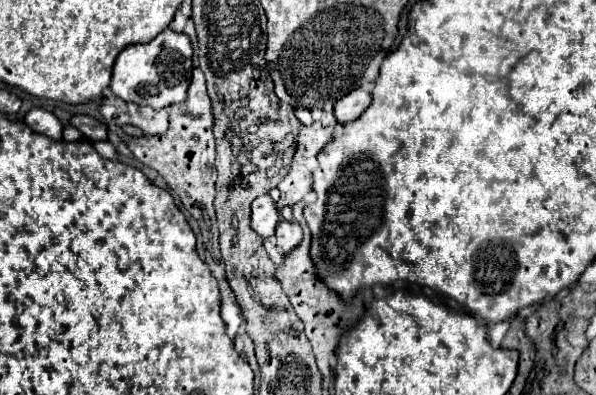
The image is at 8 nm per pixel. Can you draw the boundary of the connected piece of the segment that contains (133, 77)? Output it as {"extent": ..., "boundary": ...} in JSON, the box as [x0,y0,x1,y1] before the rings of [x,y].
{"extent":[110,29,192,109],"boundary":[[[172,29],[162,31],[146,45],[126,47],[112,69],[110,89],[116,97],[136,103],[150,105],[152,109],[164,109],[168,105],[182,103],[186,99],[186,89],[192,77],[192,45],[184,33]]]}

